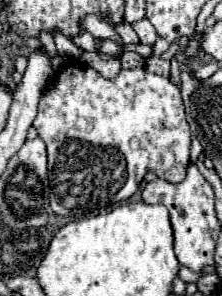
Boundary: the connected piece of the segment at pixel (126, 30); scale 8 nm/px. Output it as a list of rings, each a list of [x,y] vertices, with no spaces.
[[[123,21],[123,23],[119,23],[119,25],[115,25],[115,29],[117,29],[117,33],[121,35],[121,39],[123,39],[123,43],[125,45],[137,45],[139,43],[139,37],[137,37],[137,33],[133,31],[133,27],[127,23],[127,21]]]

